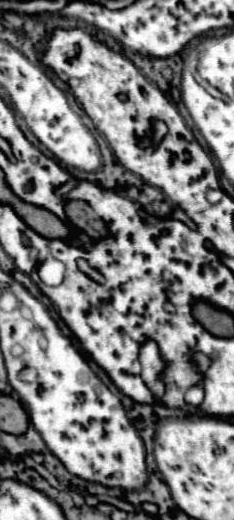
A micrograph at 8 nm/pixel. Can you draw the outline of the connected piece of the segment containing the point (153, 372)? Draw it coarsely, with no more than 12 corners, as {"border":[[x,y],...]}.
{"border":[[147,339],[139,361],[142,379],[156,401],[162,399],[159,375],[164,363],[157,344]]}

